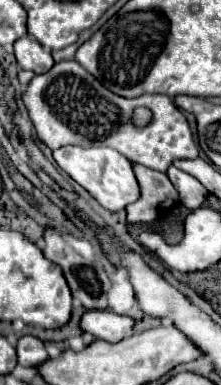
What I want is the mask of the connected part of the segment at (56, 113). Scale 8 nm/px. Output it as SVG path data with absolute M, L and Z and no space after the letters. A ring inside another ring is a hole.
M61 60L57 62L49 72L33 76L33 80L27 84L27 88L21 94L21 100L29 112L29 118L37 130L37 136L43 144L47 144L51 150L75 144L75 146L109 146L117 152L121 152L125 158L131 158L133 162L141 162L143 166L149 166L159 172L167 172L167 168L177 158L197 158L199 150L193 142L187 118L183 112L173 104L173 100L165 94L141 94L137 98L121 98L107 90L93 74L89 74L77 60ZM137 106L147 106L153 112L153 120L145 128L137 128L131 124L131 112Z

